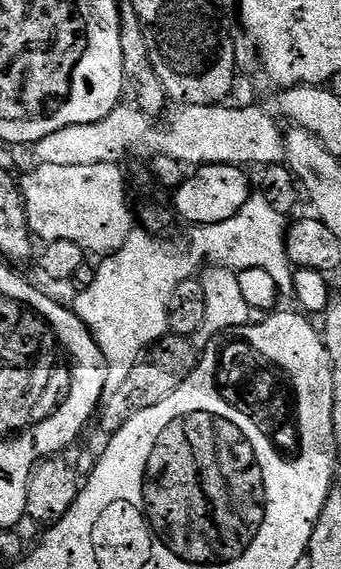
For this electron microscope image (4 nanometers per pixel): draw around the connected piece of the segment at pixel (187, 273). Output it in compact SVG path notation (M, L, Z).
M252 194L244 206L232 218L227 218L217 225L193 227L188 240L160 240L159 235L147 230L135 230L126 240L125 248L112 256L103 257L97 267L97 278L90 286L79 289L75 294L76 316L90 331L102 350L104 360L108 364L105 393L118 390L122 382L134 370L141 356L156 343L169 335L168 307L174 290L182 282L193 279L205 265L218 265L230 269L257 268L266 270L274 278L281 294L292 292L294 265L288 258L287 235L290 227L285 213L274 210L270 202L266 202L263 194Z

